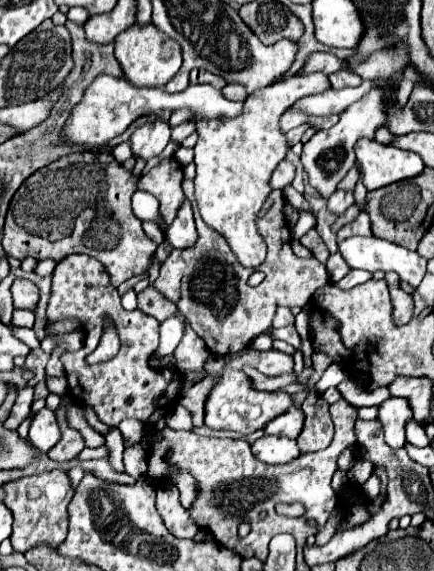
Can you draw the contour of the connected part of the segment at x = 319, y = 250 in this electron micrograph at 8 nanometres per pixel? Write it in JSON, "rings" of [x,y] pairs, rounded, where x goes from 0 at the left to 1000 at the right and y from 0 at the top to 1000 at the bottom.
{"rings":[[[719,399],[710,410],[700,410],[696,417],[691,417],[691,424],[724,445],[724,452],[733,452],[737,459],[751,459],[756,455],[756,448],[760,448],[760,441],[756,441],[756,434],[751,434],[751,427],[742,424],[742,417],[737,417],[737,410]]]}

